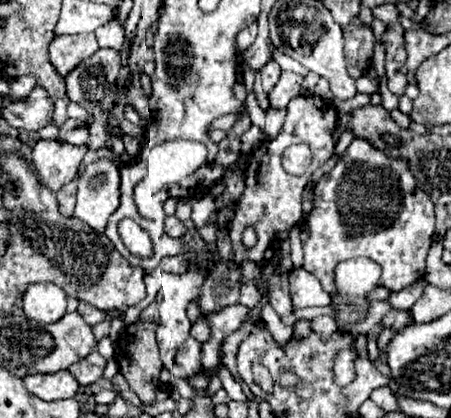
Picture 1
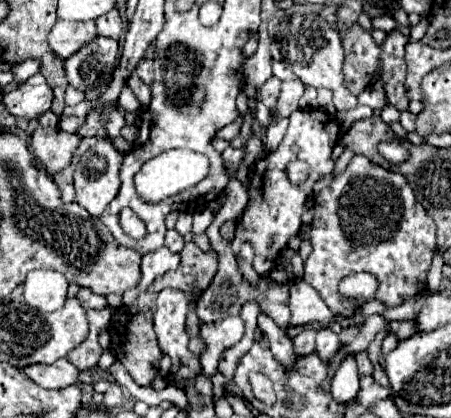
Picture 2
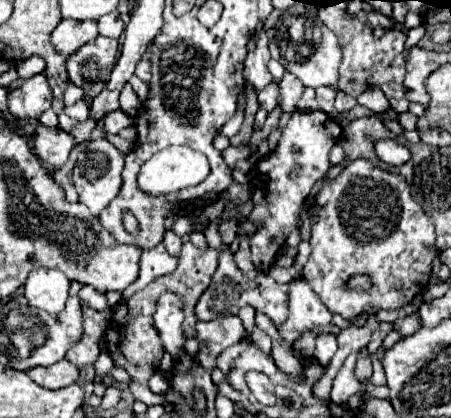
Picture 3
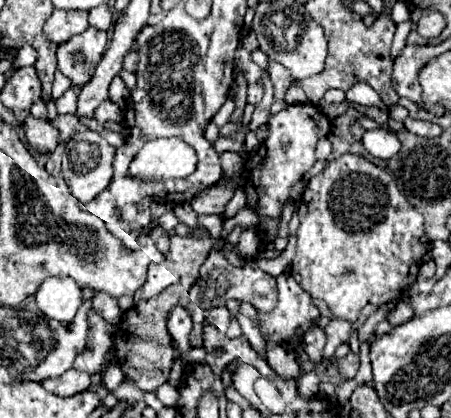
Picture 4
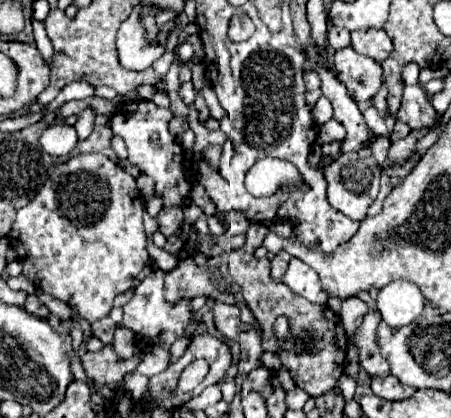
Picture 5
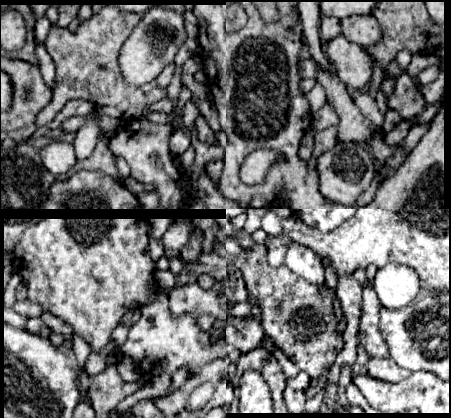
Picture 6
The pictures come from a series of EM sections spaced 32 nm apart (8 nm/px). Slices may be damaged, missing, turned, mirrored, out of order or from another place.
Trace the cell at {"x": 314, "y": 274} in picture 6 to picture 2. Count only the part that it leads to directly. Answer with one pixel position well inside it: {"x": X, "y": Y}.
{"x": 157, "y": 263}

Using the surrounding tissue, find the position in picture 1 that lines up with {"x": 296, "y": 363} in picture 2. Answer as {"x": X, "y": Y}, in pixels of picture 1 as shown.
{"x": 294, "y": 350}

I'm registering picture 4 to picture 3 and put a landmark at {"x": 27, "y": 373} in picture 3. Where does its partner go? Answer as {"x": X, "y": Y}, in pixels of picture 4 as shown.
{"x": 38, "y": 381}

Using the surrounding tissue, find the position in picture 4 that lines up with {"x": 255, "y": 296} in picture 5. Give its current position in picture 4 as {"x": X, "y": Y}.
{"x": 184, "y": 276}

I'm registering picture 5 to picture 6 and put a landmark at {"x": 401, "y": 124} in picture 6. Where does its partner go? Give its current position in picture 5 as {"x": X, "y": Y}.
{"x": 408, "y": 134}

